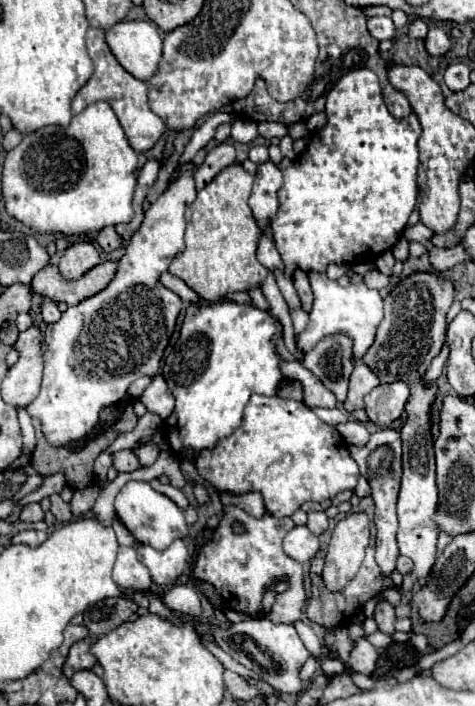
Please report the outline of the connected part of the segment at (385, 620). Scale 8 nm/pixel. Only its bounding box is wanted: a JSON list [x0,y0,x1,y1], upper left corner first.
[374,602,396,634]

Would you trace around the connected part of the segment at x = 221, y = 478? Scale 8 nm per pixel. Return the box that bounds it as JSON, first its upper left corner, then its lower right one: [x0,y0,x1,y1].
[196,394,360,518]

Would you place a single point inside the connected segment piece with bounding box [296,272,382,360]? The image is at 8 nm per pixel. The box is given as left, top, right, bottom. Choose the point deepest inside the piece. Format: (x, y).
(355, 310)

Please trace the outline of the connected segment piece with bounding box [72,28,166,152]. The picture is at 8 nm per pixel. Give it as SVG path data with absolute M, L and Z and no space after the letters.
M90 28L88 34L86 34L86 48L90 52L90 58L94 60L94 74L78 90L78 94L76 94L74 102L72 102L72 114L80 114L82 112L82 104L92 104L96 100L106 100L112 106L112 110L116 112L116 116L118 116L118 120L120 120L120 124L122 124L122 128L126 132L126 138L128 138L130 146L136 152L150 150L156 144L156 140L164 134L166 124L148 106L148 88L146 88L146 82L136 80L130 72L126 72L118 64L118 60L114 58L112 50L106 44L104 30Z

